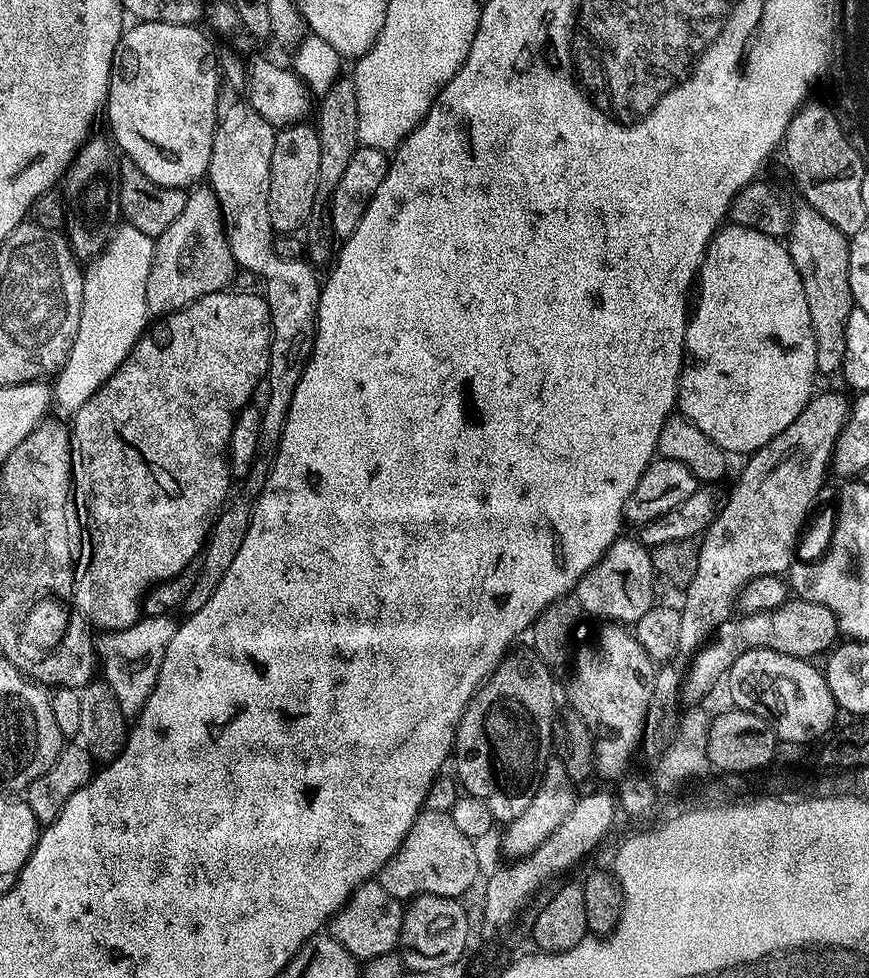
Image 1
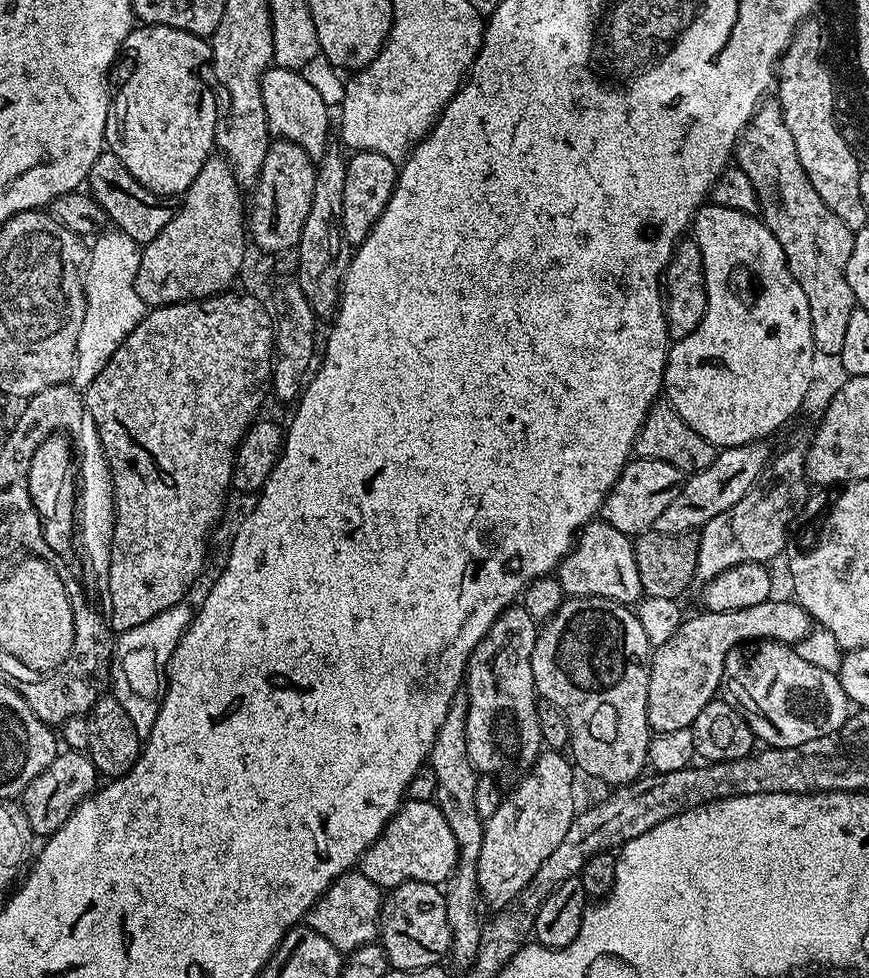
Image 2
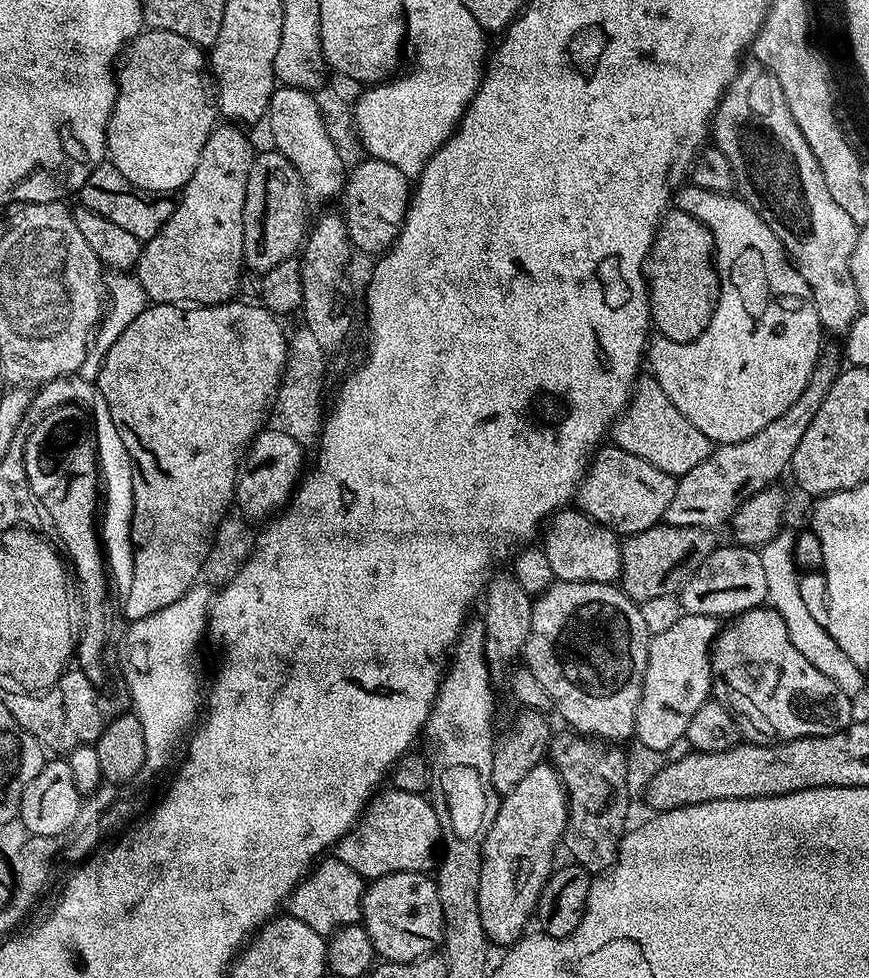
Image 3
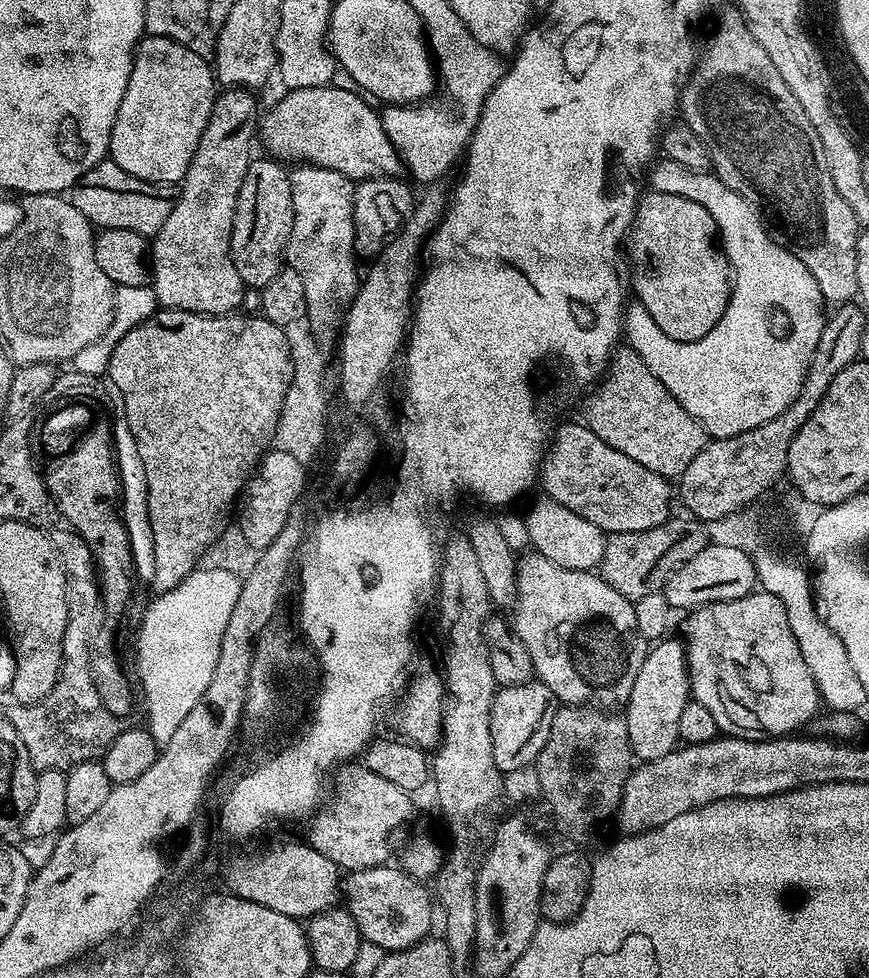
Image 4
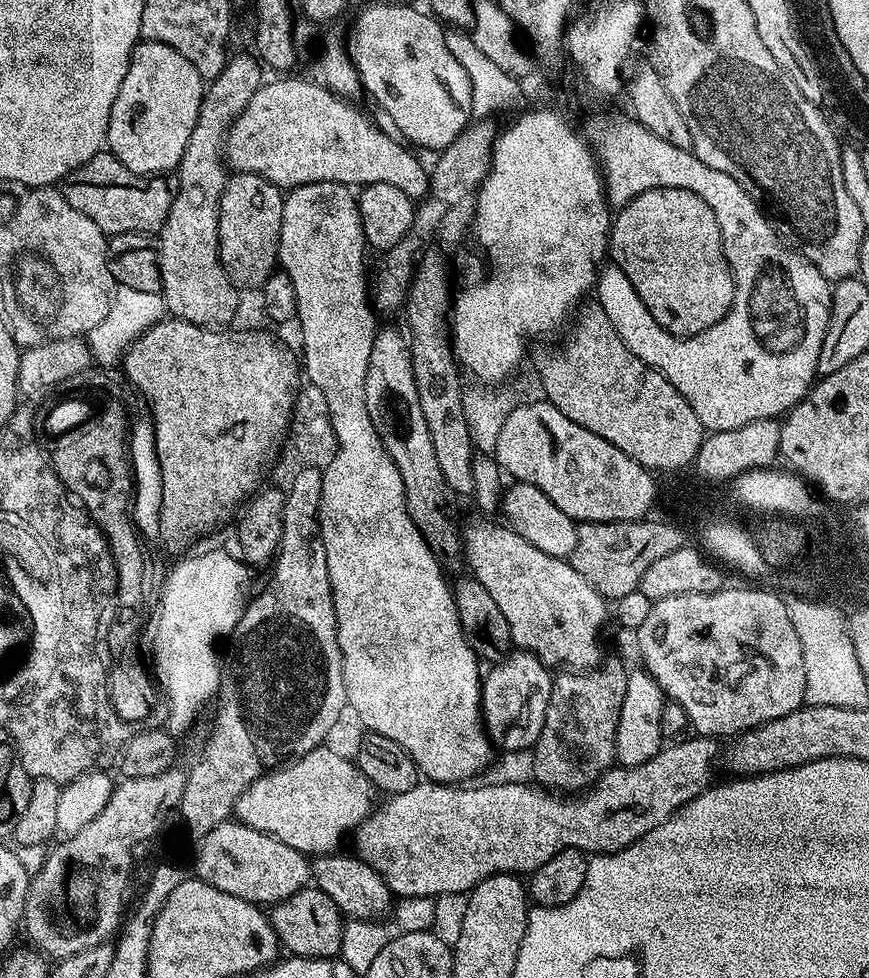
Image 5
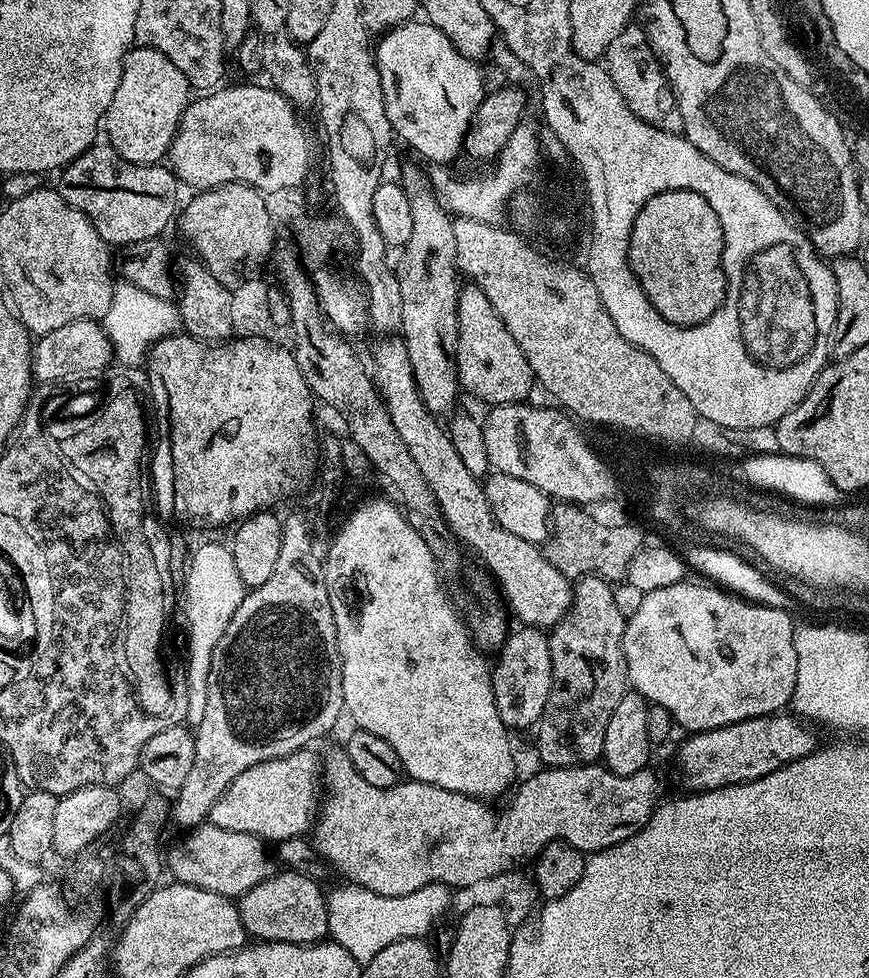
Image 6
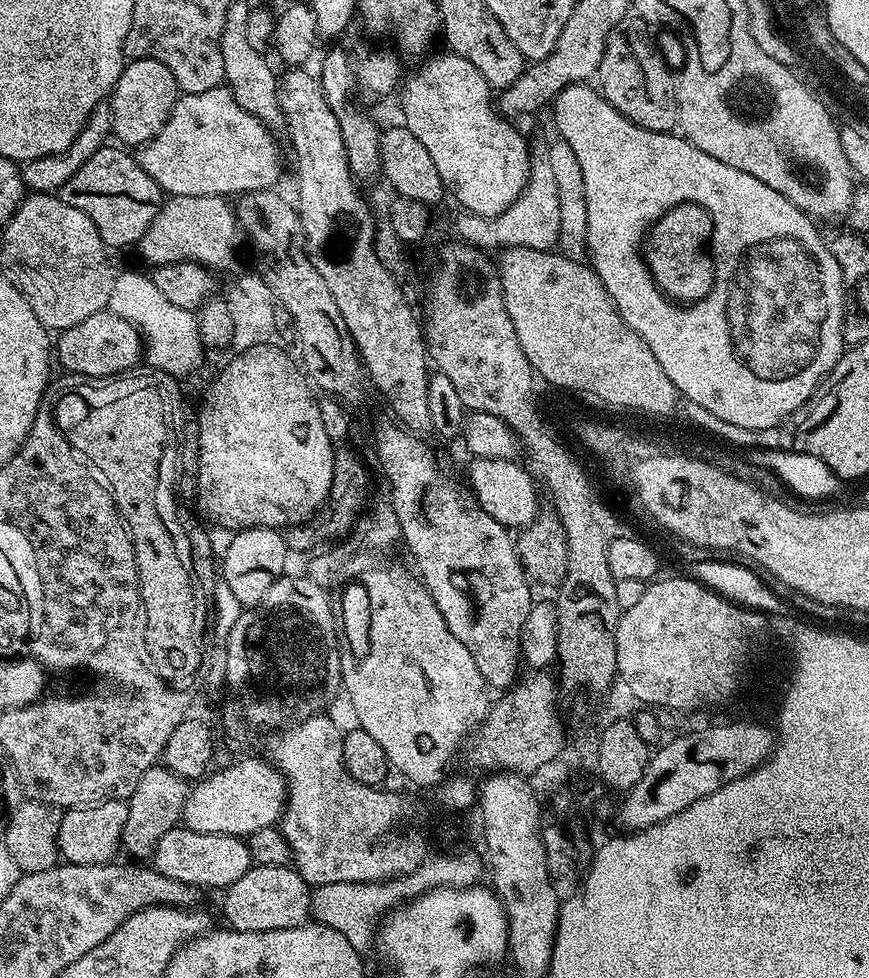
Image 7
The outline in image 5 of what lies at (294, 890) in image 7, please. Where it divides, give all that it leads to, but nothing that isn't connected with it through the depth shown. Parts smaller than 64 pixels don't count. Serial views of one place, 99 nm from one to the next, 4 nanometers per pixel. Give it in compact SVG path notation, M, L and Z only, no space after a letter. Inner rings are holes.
M303 888L282 903L273 905L268 913L281 947L287 953L316 959L335 959L339 955L345 925L344 915L320 888Z

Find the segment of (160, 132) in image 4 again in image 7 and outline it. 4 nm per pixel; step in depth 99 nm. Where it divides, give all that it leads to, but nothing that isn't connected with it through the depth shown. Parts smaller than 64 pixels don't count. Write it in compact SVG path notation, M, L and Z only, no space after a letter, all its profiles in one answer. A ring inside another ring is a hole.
M128 60L120 72L118 82L110 93L112 110L112 136L121 145L139 146L150 142L166 126L178 99L174 74L153 60Z

